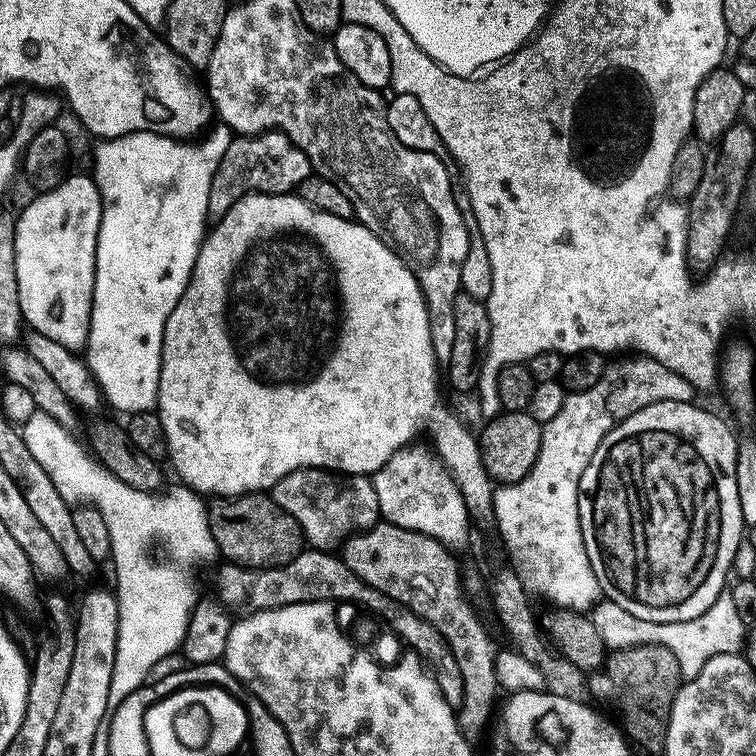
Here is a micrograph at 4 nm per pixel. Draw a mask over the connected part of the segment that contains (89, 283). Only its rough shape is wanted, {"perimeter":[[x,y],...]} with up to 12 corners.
{"perimeter":[[69,175],[15,217],[23,323],[80,350],[104,209]]}

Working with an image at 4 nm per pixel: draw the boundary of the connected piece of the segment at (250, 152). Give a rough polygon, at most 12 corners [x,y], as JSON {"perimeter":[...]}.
{"perimeter":[[279,130],[229,139],[252,192],[292,194],[310,158]]}

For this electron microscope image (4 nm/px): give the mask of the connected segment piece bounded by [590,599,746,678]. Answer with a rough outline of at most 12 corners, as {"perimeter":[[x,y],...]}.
{"perimeter":[[601,599],[590,619],[605,649],[662,644],[681,677],[739,653],[737,620],[646,622]]}

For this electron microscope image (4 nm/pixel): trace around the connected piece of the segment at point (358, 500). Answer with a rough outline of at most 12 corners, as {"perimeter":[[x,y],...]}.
{"perimeter":[[299,468],[270,490],[313,549],[381,519],[364,474]]}

